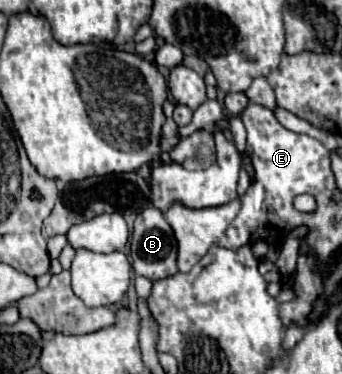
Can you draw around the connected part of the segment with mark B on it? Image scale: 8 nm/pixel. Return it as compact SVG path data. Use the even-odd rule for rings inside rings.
M148 207L136 217L132 241L130 241L130 257L132 257L132 267L134 267L136 275L148 277L150 281L166 279L166 277L178 273L174 233L172 233L172 227L168 225L168 221L164 219L164 215L156 207Z

